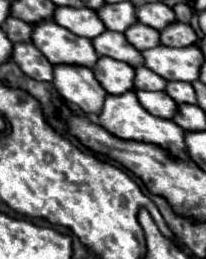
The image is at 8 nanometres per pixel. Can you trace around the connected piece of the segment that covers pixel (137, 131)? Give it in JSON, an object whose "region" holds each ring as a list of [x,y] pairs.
{"region":[[[126,91],[122,95],[106,95],[102,111],[98,113],[98,123],[110,131],[112,135],[120,137],[120,139],[130,139],[130,141],[144,141],[144,143],[154,143],[160,145],[162,149],[170,151],[174,157],[178,157],[186,147],[184,147],[184,129],[178,127],[174,121],[170,119],[160,119],[150,115],[140,101],[136,99],[134,91]]]}

